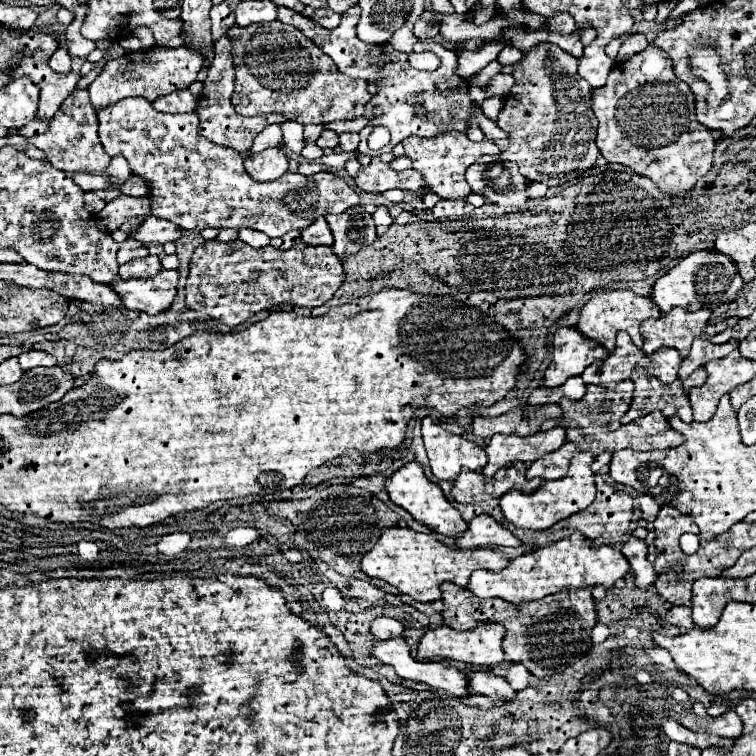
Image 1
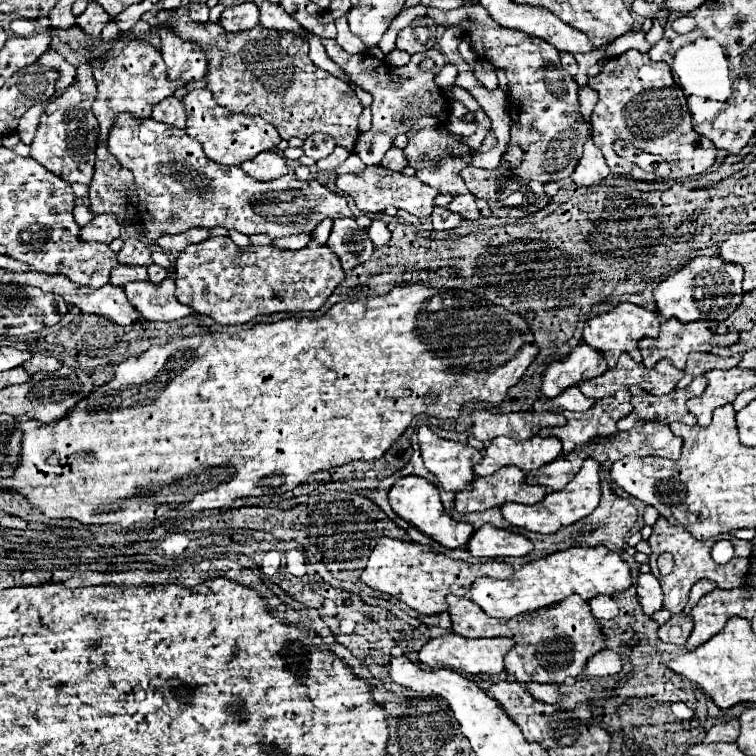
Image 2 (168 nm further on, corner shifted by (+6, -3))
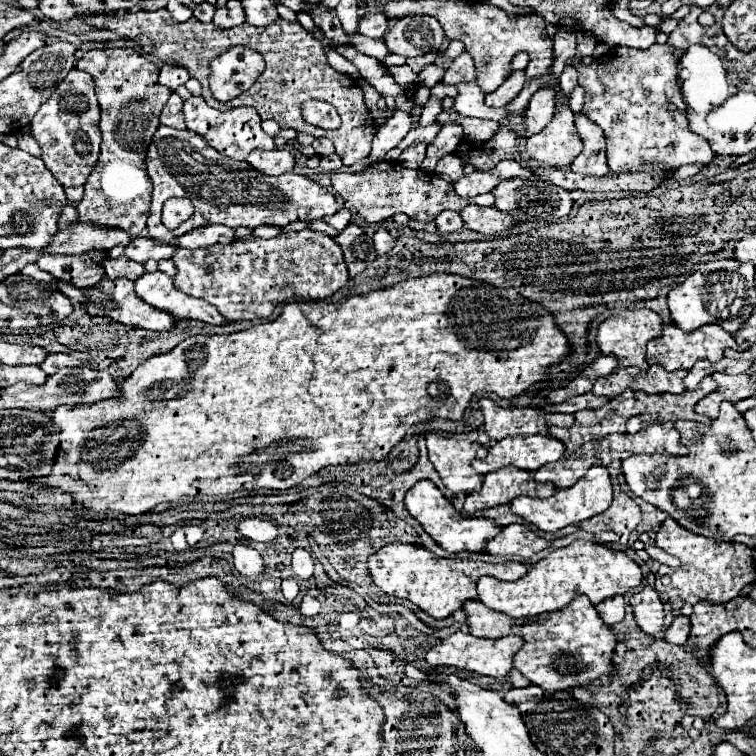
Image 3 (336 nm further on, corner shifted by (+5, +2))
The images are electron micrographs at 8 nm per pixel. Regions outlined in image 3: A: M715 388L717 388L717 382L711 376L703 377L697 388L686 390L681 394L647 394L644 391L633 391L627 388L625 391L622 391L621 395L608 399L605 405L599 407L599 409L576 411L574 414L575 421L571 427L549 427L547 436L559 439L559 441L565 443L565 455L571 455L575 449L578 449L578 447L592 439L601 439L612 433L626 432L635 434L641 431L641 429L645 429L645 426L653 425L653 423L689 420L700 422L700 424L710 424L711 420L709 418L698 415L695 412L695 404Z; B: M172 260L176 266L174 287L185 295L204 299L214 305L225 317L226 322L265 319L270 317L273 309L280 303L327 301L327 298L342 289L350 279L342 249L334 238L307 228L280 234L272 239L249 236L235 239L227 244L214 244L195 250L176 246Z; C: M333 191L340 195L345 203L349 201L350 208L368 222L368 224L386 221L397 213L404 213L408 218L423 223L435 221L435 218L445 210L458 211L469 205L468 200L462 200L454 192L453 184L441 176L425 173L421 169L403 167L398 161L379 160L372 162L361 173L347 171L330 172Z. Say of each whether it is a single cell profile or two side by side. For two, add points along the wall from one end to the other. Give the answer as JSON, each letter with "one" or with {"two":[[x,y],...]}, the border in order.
{"A":{"two":[[634,391],[633,395],[645,405],[645,410],[625,422],[626,431]]},"B":"one","C":"one"}

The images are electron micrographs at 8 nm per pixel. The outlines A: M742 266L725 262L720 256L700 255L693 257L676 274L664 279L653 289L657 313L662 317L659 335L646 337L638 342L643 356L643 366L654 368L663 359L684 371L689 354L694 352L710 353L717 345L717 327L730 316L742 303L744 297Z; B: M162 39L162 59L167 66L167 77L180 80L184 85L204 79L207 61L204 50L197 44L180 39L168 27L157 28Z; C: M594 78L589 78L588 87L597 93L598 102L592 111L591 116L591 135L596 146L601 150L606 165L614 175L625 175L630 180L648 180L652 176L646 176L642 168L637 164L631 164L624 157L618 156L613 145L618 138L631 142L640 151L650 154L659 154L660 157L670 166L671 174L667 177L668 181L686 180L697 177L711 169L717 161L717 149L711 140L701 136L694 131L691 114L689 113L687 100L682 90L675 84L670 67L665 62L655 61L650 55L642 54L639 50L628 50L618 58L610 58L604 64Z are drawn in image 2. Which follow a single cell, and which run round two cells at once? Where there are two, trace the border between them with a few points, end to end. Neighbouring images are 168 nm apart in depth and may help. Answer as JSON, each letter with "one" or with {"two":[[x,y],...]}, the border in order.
{"A":{"two":[[662,320],[675,317],[684,323],[700,319],[711,319],[719,322]]},"B":"one","C":"one"}

